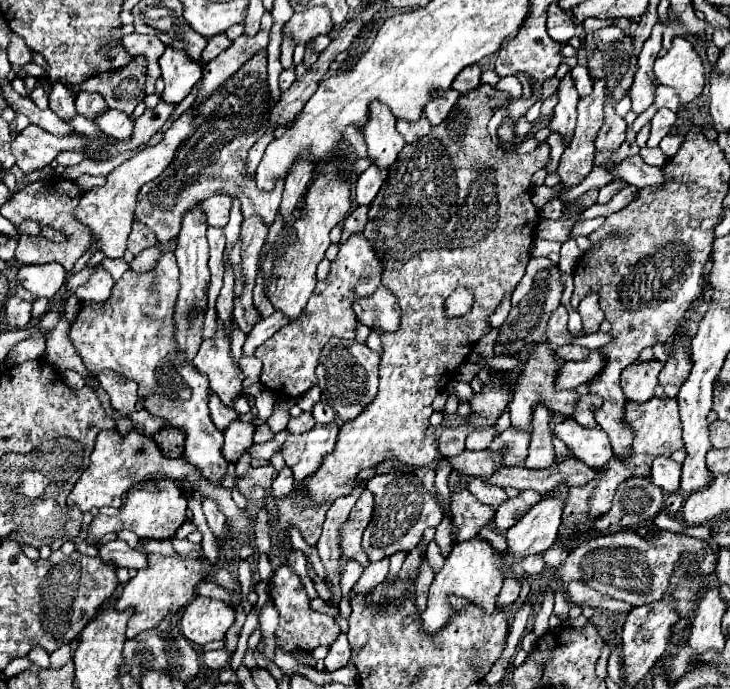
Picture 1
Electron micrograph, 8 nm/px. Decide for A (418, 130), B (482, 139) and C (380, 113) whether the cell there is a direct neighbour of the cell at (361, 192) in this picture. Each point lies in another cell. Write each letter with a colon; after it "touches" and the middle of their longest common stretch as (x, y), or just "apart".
A: apart
B: touches (380, 187)
C: touches (379, 167)

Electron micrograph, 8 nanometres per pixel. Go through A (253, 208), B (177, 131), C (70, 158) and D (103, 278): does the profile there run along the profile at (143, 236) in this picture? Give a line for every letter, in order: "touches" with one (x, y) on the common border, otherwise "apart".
A: touches (147, 227)
B: touches (129, 233)
C: apart
D: apart

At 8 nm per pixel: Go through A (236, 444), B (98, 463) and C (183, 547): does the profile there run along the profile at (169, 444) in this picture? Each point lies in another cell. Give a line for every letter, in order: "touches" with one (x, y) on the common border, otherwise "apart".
A: apart
B: touches (162, 453)
C: apart

